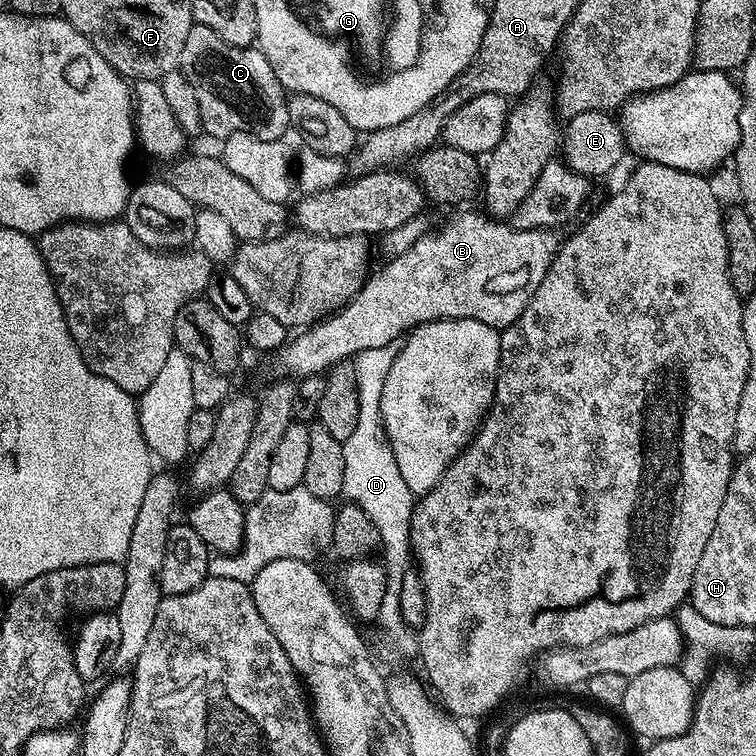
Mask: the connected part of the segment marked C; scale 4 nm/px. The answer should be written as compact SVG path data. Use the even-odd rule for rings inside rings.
M193 23L190 34L186 34L186 46L182 46L178 71L186 74L190 86L194 86L198 110L202 110L203 131L217 136L217 141L223 142L238 131L262 140L285 139L284 131L290 128L288 96L259 47L230 46L214 30Z

